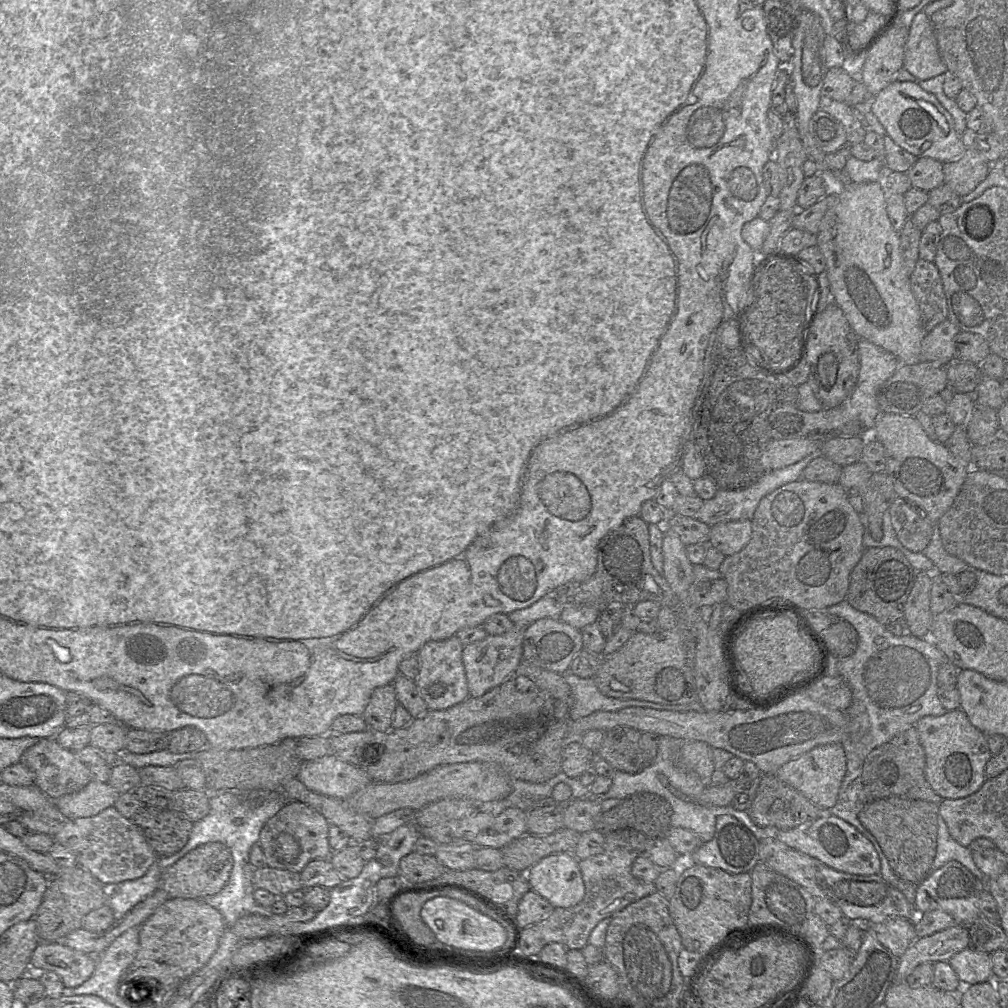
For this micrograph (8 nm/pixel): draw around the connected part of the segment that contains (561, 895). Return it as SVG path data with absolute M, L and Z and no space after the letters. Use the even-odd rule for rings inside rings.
M573 853L549 855L527 872L531 890L546 899L554 908L570 908L585 895L579 860Z

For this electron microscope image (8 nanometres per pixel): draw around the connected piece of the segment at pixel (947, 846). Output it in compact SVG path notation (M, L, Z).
M938 814L937 850L933 861L933 871L952 860L965 866L984 883L986 889L986 876L975 864L971 848L963 846L953 839L944 819Z

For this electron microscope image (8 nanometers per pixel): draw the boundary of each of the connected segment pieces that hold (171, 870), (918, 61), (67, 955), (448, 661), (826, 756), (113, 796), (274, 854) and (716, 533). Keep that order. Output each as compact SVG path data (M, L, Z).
M220 842L206 843L191 851L174 865L162 870L159 888L164 889L170 899L203 899L206 896L217 894L224 888L231 876L232 869L233 857L230 849Z
M919 12L909 27L903 68L919 80L928 80L948 71L940 57L930 18Z
M40 942L32 953L30 967L36 972L53 971L59 975L65 988L75 988L93 974L96 956L61 942Z
M457 635L430 641L417 652L419 674L416 685L429 710L444 710L468 698L469 690L462 659L463 644Z
M834 742L818 745L801 756L786 762L778 768L775 775L802 793L824 813L836 804L845 773L846 757L843 746L840 742Z
M94 779L85 787L54 801L65 820L96 816L107 808L114 807L121 794L109 783Z
M290 801L264 826L258 844L268 867L300 873L310 862L330 858L329 831L330 824L322 814L302 802Z
M750 520L721 522L710 528L708 546L720 551L725 557L741 551L750 541Z

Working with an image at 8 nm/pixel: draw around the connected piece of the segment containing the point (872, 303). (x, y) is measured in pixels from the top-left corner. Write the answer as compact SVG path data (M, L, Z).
M846 181L842 192L835 197L834 204L821 221L816 246L825 259L833 302L842 310L853 332L891 353L901 365L920 362L922 340L928 332L922 325L920 309L911 291L910 277L902 259L899 232L889 220L886 191L881 182Z

